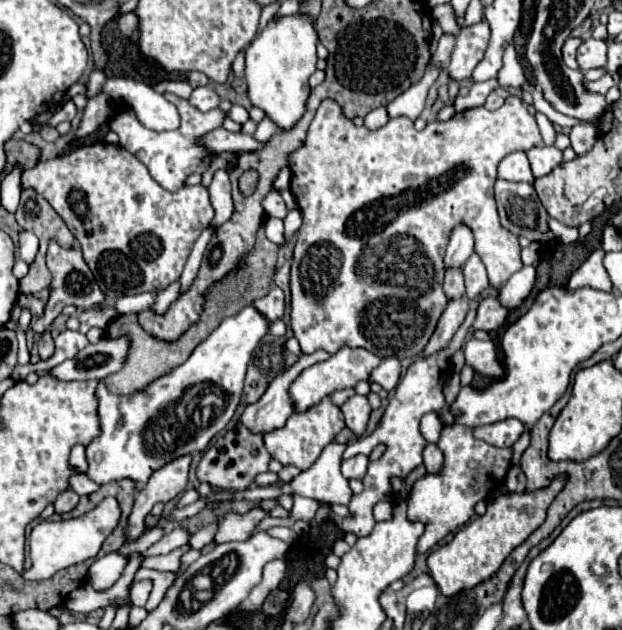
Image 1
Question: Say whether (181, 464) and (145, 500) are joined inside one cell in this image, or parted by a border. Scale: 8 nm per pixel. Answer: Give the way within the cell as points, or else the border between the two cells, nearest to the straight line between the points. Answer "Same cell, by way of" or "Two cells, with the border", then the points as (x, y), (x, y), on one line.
Same cell, by way of (152, 493)

